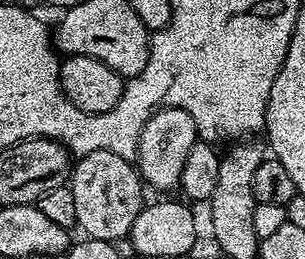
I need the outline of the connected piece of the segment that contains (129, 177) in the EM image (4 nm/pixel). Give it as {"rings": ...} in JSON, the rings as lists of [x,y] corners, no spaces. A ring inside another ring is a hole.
{"rings":[[[110,151],[80,156],[72,164],[67,186],[75,197],[76,226],[82,227],[88,238],[102,239],[108,243],[117,243],[132,232],[135,217],[139,217],[141,208],[147,202],[147,191],[136,166]]]}

